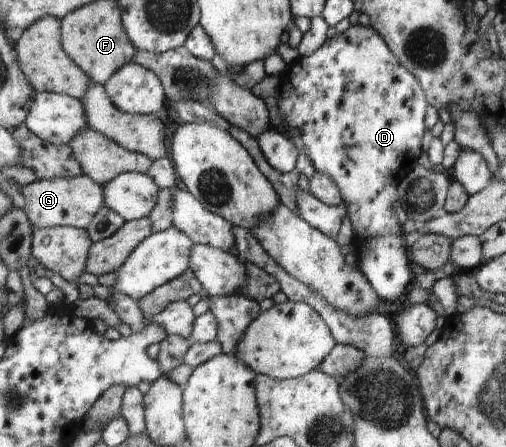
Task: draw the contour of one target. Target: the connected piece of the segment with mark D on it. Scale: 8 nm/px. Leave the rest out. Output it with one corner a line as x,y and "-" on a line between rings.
360,24
350,25
344,33
327,39
312,55
300,57
288,68
286,77
290,79
293,93
280,93
278,113
284,119
279,127
287,132
298,129
314,172
328,175
338,185
342,200
346,203
346,216
352,221
353,232
356,233
354,241
361,241
360,248
353,245
359,269
369,278
378,297
394,303
406,293
412,279
400,223
396,221
394,213
394,203
400,197
396,195
396,179
400,181
408,171
414,169
424,146
422,133
426,131
424,115
428,107
425,90
414,71
398,62
397,55
389,49
385,39
371,26
363,27

